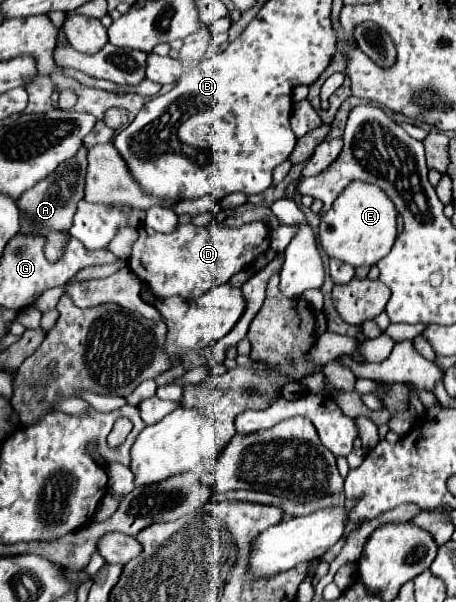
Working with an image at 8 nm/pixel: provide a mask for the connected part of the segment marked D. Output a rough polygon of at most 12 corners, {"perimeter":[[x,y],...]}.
{"perimeter":[[262,221],[138,227],[128,267],[190,302],[270,245]]}

